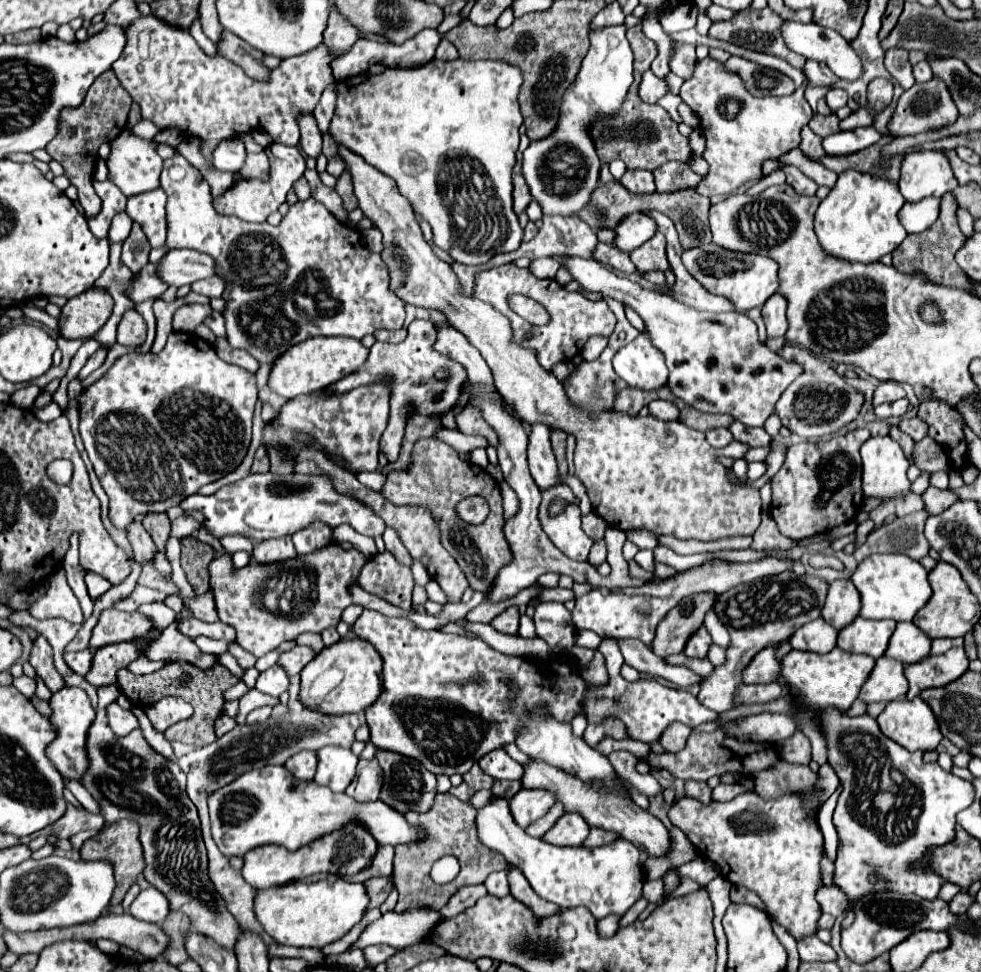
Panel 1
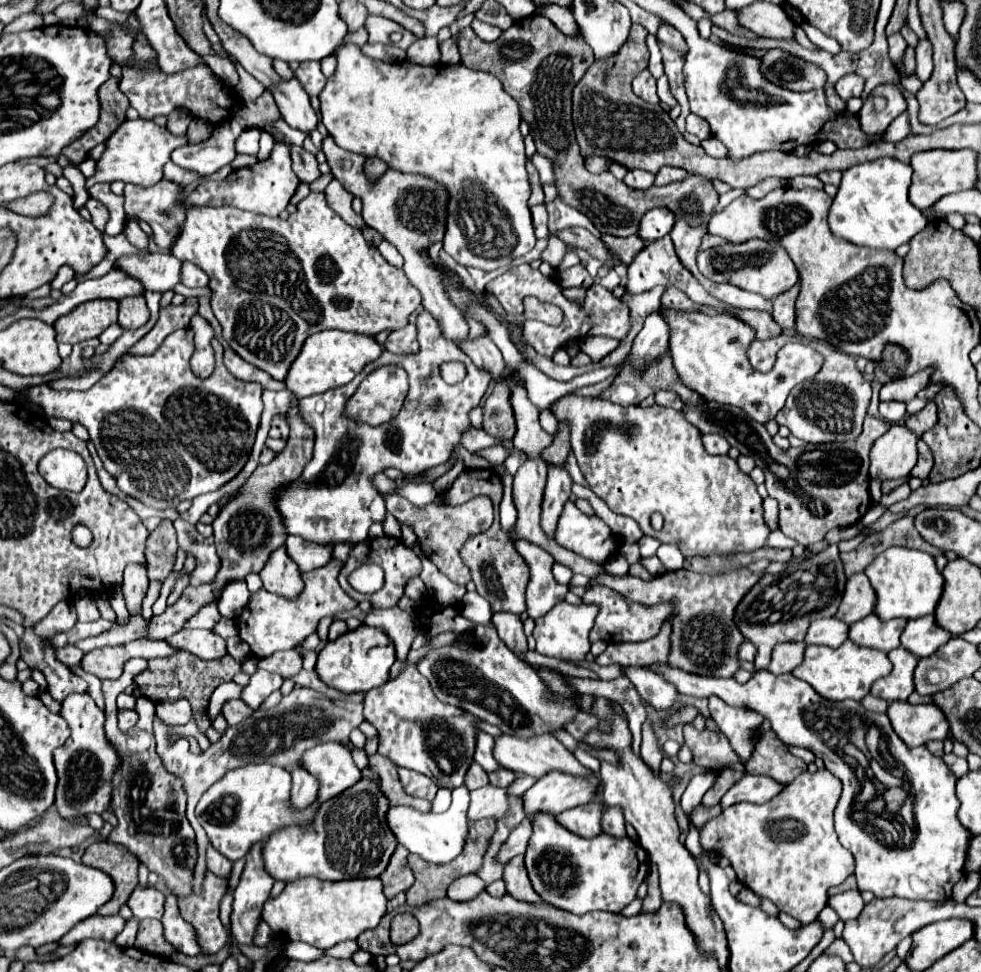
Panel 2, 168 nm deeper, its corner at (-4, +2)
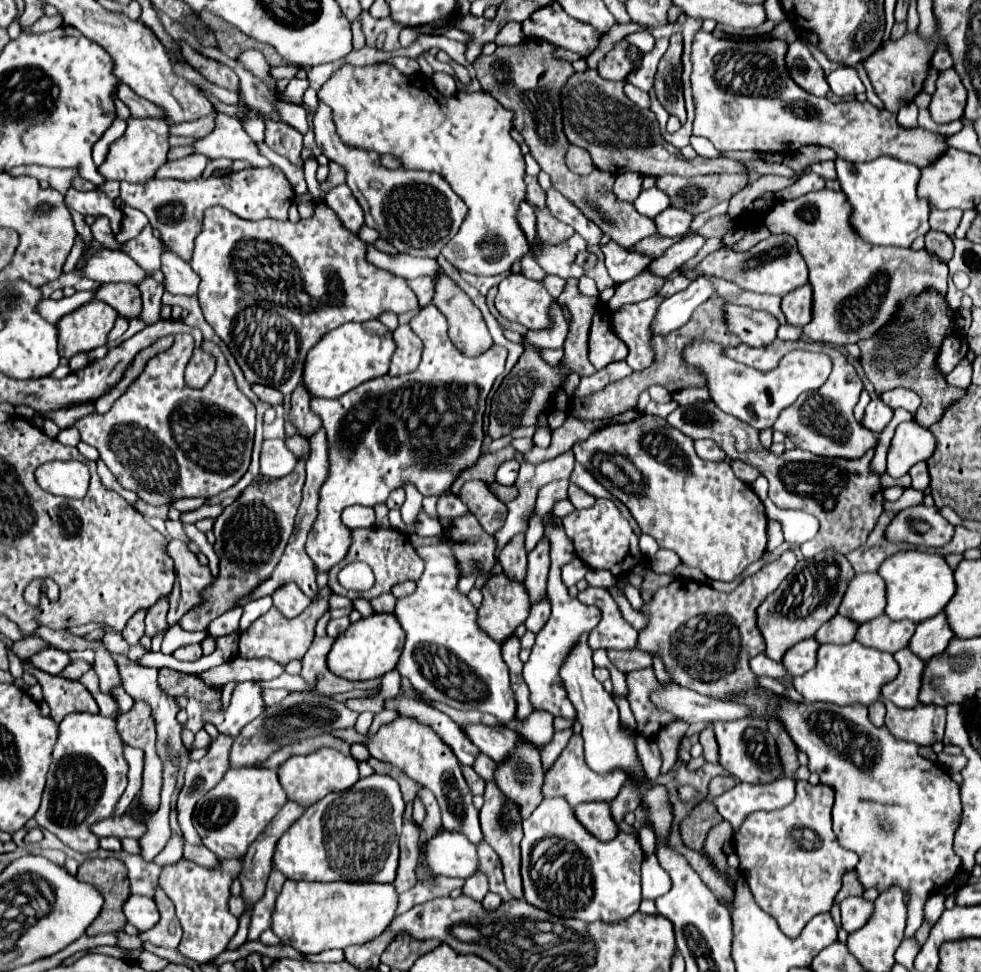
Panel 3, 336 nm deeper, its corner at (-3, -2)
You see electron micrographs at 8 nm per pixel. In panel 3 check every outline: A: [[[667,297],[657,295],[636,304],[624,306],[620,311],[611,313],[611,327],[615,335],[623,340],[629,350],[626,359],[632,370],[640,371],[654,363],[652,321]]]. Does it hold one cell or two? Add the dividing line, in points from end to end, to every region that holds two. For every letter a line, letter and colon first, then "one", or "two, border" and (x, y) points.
A: one

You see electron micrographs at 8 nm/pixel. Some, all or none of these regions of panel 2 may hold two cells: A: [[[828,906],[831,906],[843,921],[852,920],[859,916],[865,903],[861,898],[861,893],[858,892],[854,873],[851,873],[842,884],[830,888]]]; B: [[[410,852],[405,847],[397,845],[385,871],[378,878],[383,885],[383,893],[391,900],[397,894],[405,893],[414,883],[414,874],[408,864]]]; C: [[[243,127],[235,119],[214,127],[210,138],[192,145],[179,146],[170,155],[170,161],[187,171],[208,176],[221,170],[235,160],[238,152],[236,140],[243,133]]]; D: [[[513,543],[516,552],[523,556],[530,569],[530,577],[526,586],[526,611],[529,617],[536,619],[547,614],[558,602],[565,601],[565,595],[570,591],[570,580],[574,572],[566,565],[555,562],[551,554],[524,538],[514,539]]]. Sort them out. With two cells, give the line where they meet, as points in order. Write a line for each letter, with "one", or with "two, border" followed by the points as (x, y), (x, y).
A: two, border (857, 890), (849, 889), (828, 895)
B: one
C: one
D: two, border (555, 562), (551, 567), (552, 576), (560, 583), (568, 585)

